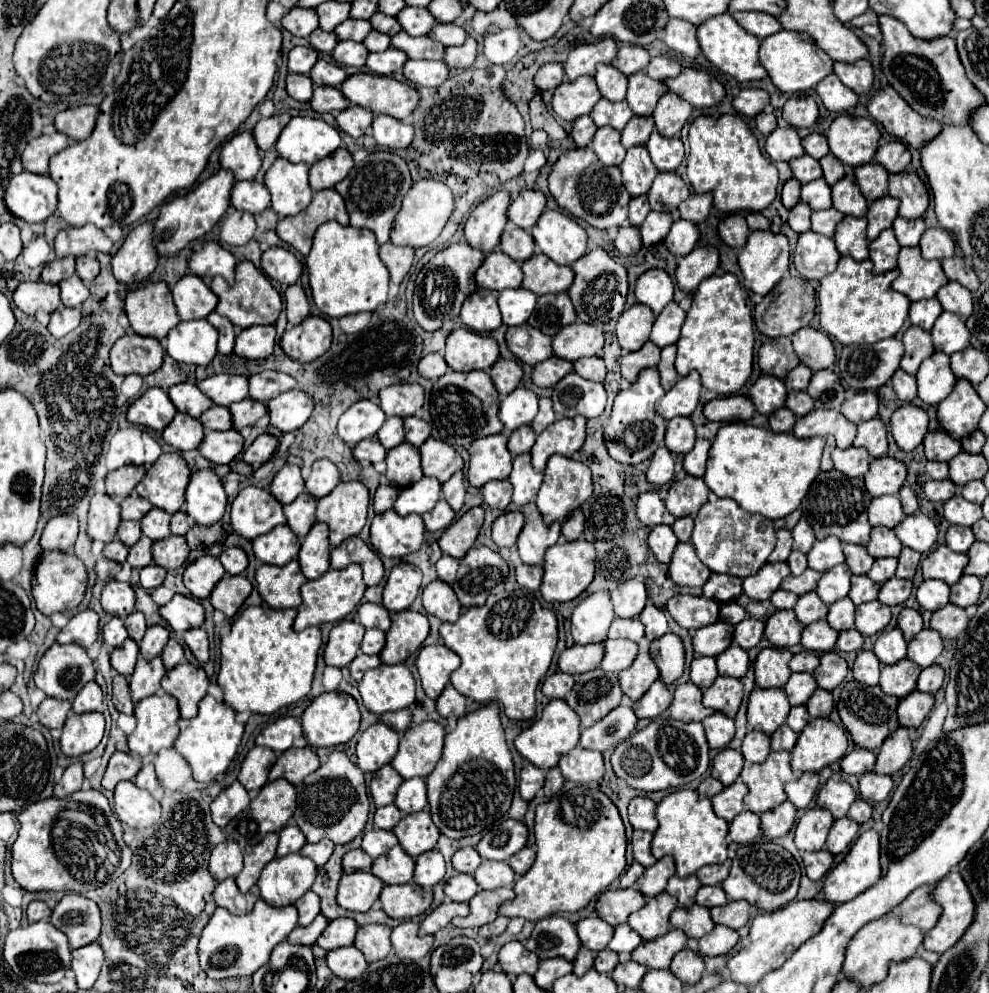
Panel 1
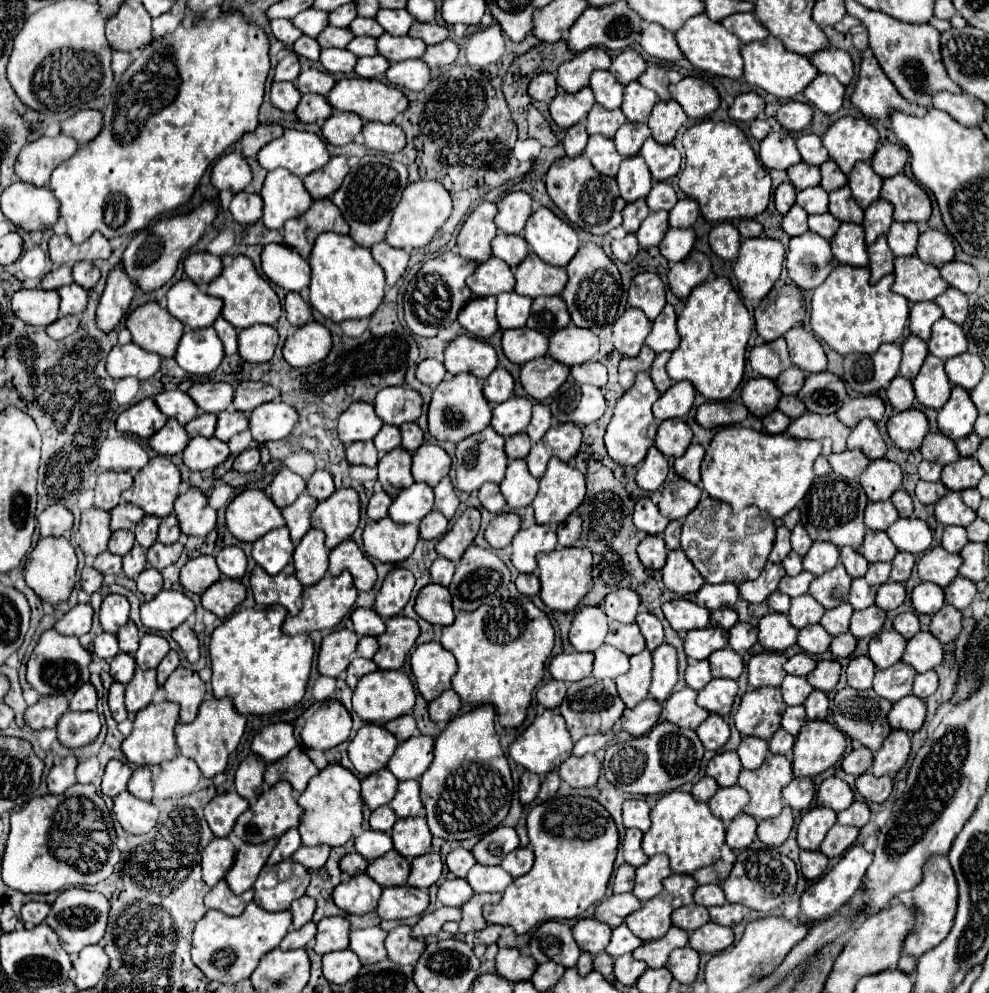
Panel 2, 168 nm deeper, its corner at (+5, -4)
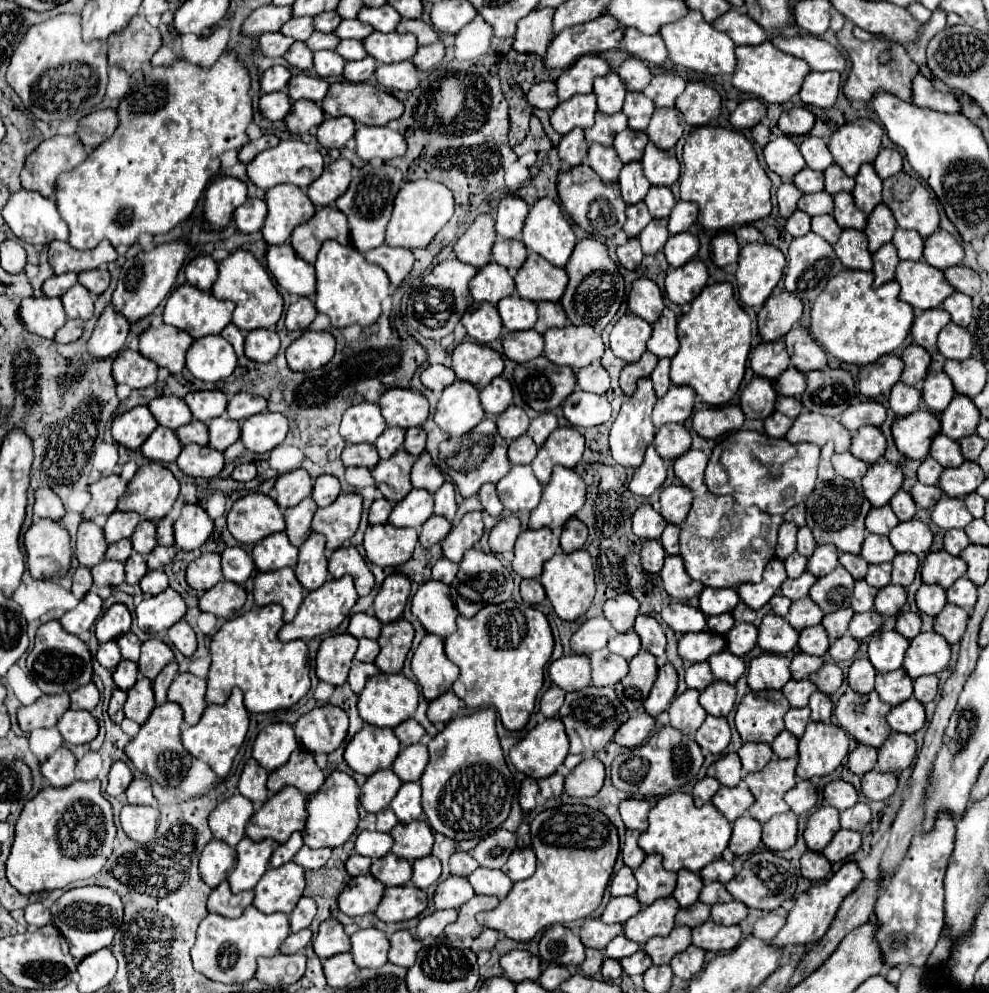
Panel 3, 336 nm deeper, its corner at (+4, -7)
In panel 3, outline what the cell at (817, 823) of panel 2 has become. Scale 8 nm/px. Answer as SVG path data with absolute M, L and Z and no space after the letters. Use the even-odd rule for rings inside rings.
M819 807L807 821L805 827L805 843L811 851L823 851L823 847L833 839L839 831L839 811L833 807Z

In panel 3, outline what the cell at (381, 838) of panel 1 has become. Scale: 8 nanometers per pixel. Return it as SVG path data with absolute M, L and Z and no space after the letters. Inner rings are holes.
M361 831L357 835L355 851L359 855L365 855L369 859L379 859L391 851L393 837L389 833L379 833L379 831Z

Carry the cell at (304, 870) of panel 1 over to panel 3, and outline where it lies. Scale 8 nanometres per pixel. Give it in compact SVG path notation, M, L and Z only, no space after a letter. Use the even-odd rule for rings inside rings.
M285 863L281 869L269 869L255 887L253 905L261 913L287 913L295 909L305 889L305 871L297 863Z

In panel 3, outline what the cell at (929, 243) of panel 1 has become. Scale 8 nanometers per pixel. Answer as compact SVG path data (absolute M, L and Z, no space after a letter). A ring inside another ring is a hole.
M939 229L933 235L929 235L929 239L925 239L923 261L945 271L963 261L963 247L951 233Z

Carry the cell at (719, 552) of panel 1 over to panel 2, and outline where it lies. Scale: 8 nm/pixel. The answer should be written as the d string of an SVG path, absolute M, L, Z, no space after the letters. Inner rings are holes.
M704 496L692 514L684 518L682 526L682 550L692 560L696 570L710 584L756 580L764 568L774 544L776 528L772 518L756 506L748 506L740 512L732 512L722 500Z

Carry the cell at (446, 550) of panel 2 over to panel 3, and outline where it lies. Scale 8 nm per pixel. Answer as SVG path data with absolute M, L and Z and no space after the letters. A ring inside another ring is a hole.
M471 511L467 513L453 529L451 533L443 539L443 555L449 561L459 563L463 559L463 553L469 551L479 539L483 537L483 519L481 511Z

